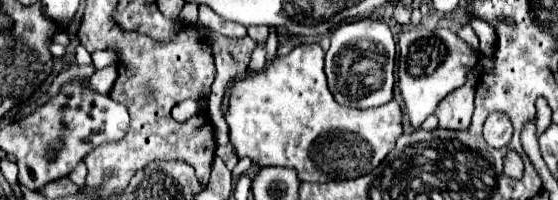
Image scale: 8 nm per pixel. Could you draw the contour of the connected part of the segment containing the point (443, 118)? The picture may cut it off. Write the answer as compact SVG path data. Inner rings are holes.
M470 76L468 84L462 88L456 88L450 96L446 96L438 108L436 108L436 118L440 120L440 128L448 130L466 130L470 126L470 118L475 108L475 88L476 82Z

